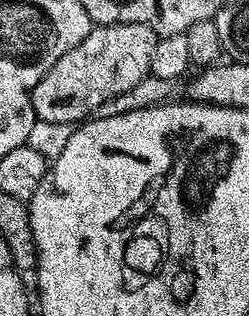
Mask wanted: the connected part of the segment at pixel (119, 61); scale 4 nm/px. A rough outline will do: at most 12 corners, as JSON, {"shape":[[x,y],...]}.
{"shape":[[91,27],[30,95],[79,123],[150,75],[159,35]]}

